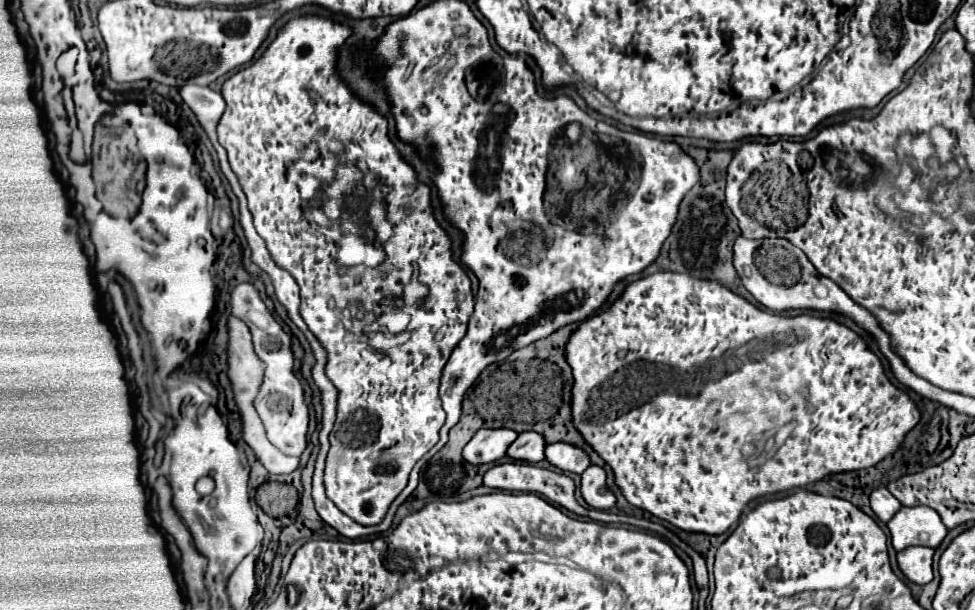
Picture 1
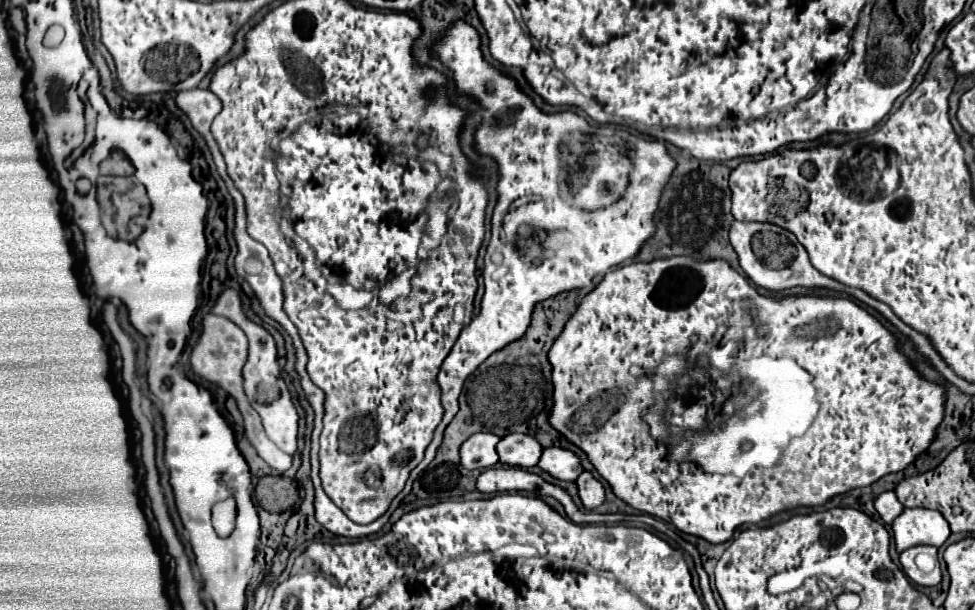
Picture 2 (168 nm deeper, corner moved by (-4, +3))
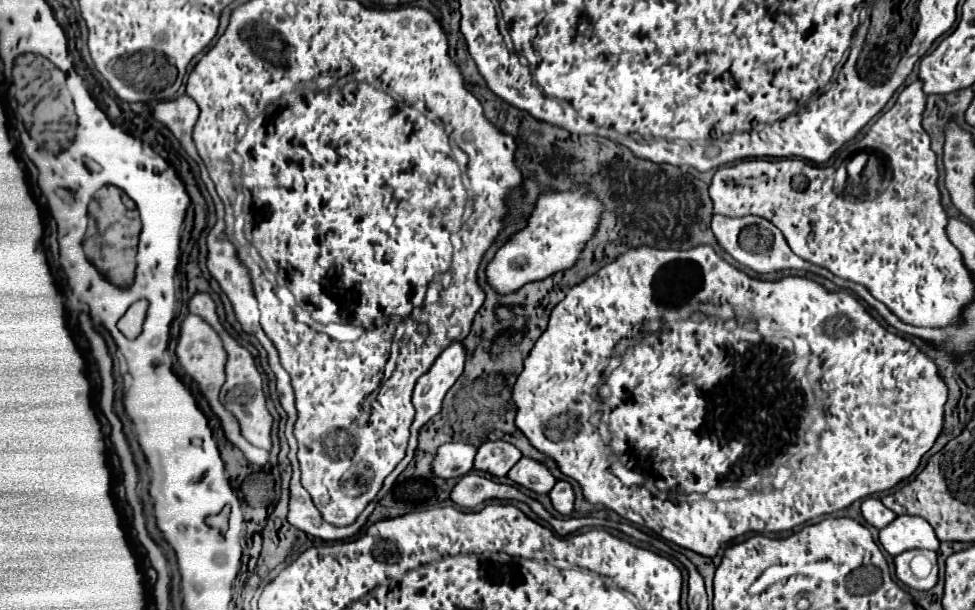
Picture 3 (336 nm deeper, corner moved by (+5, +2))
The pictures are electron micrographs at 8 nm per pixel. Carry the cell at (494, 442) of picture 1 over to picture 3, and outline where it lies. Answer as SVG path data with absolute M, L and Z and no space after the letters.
M464 442L442 444L436 452L432 470L440 478L460 478L472 472L472 464L476 458L476 446Z

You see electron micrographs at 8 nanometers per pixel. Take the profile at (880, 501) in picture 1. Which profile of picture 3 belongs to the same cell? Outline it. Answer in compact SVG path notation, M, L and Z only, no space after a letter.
M866 498L862 502L862 516L866 518L868 524L876 526L878 530L888 526L896 518L896 514L890 508L886 508L878 498Z

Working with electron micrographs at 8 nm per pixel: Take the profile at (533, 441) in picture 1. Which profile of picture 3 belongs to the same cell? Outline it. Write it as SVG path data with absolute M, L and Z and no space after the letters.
M488 440L478 448L474 470L482 470L492 476L506 476L520 458L522 452L514 444L508 444L504 440Z

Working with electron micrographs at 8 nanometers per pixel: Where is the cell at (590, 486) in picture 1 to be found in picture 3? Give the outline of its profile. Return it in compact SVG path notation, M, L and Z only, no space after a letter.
M566 480L556 482L556 486L550 490L550 498L552 498L554 508L556 508L560 514L568 516L568 514L574 512L576 496L574 496L574 488L572 488L570 482L566 482Z

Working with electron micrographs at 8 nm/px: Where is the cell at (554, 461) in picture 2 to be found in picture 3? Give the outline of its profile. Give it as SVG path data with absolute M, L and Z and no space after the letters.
M522 458L512 468L512 472L508 472L508 478L538 494L548 494L556 484L556 478L552 476L550 468L546 468L542 462L534 460L534 458Z

